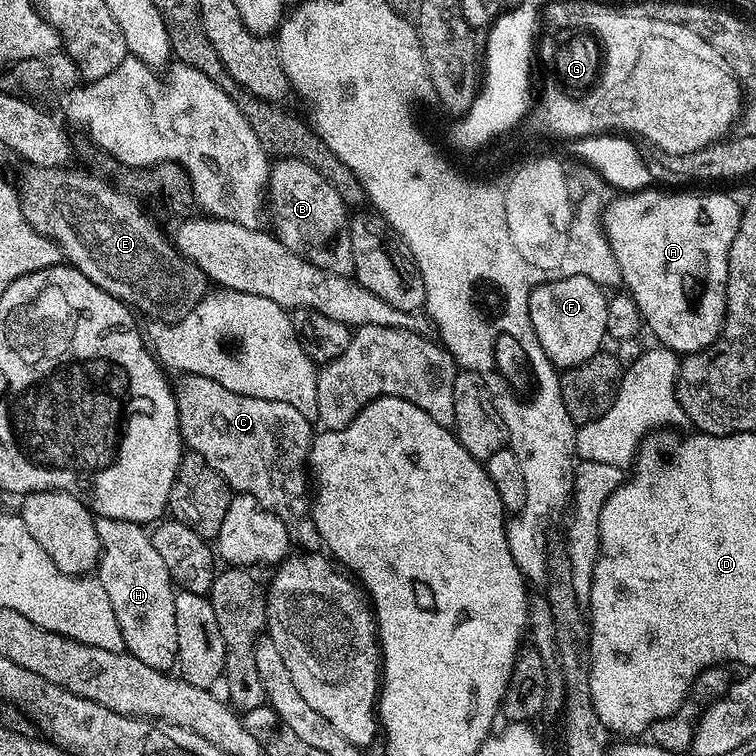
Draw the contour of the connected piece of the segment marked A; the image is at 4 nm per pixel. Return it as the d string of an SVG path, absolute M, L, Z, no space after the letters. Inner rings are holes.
M645 190L625 192L617 195L617 200L612 200L602 212L604 233L610 242L610 250L614 250L614 258L618 258L620 267L620 279L628 295L634 298L638 310L642 314L647 331L652 331L657 336L659 343L677 354L701 352L711 346L720 337L720 331L724 325L724 311L726 310L726 286L728 285L728 251L738 234L740 214L742 211L741 201L727 196L724 192L676 192L671 196L668 192L654 192Z

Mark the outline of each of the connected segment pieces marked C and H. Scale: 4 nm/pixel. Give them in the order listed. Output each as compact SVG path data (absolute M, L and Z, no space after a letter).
M187 374L175 381L176 409L180 424L194 420L194 436L185 438L191 451L212 456L212 444L228 444L228 477L224 480L235 493L257 498L286 526L288 543L305 552L317 552L323 540L313 520L308 475L308 455L314 431L311 419L285 402L240 395L218 386L210 378Z
M99 517L96 533L100 543L98 579L114 606L114 618L122 630L126 651L159 672L177 667L178 626L174 623L177 589L166 562L154 548L150 532L143 524Z

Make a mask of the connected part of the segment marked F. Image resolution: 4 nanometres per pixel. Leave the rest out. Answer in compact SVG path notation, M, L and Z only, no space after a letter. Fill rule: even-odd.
M568 274L568 277L535 285L528 296L531 325L546 356L563 370L588 361L605 343L608 305L607 293L592 277Z

